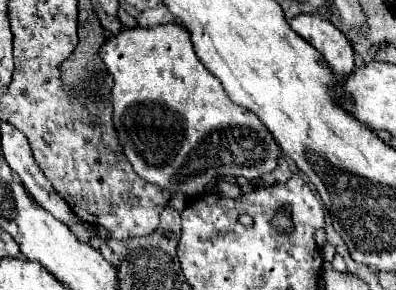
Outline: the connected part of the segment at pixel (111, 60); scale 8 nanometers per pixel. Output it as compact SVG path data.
M166 23L156 27L124 29L116 37L110 37L100 49L100 57L106 63L108 73L114 77L112 107L114 127L134 171L170 193L186 193L194 197L204 193L206 185L218 177L262 177L276 169L282 155L276 139L264 127L262 121L250 111L230 101L222 83L202 65L190 43L190 33L180 23Z

